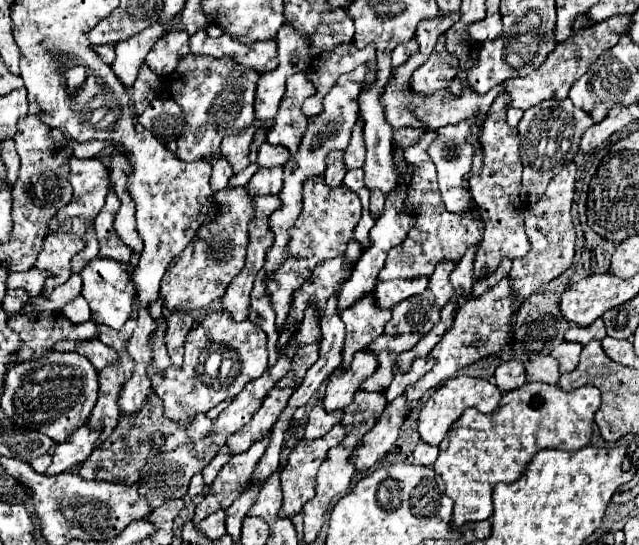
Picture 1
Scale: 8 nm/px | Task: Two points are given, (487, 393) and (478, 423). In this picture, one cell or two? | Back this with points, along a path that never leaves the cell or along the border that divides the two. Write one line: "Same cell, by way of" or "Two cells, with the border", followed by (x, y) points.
Two cells, with the border (439, 447), (439, 444), (445, 439), (449, 428), (463, 415), (467, 408), (476, 408), (483, 414), (492, 414), (499, 407), (502, 393)

